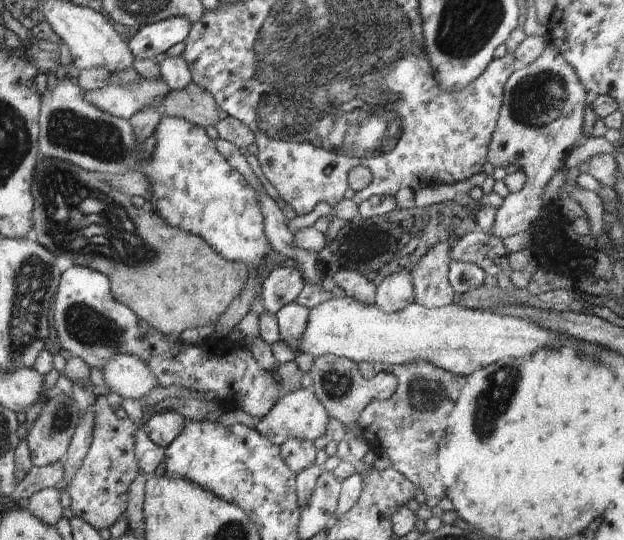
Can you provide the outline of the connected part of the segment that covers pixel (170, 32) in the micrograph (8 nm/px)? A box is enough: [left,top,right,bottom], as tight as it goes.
[127,17,192,58]

